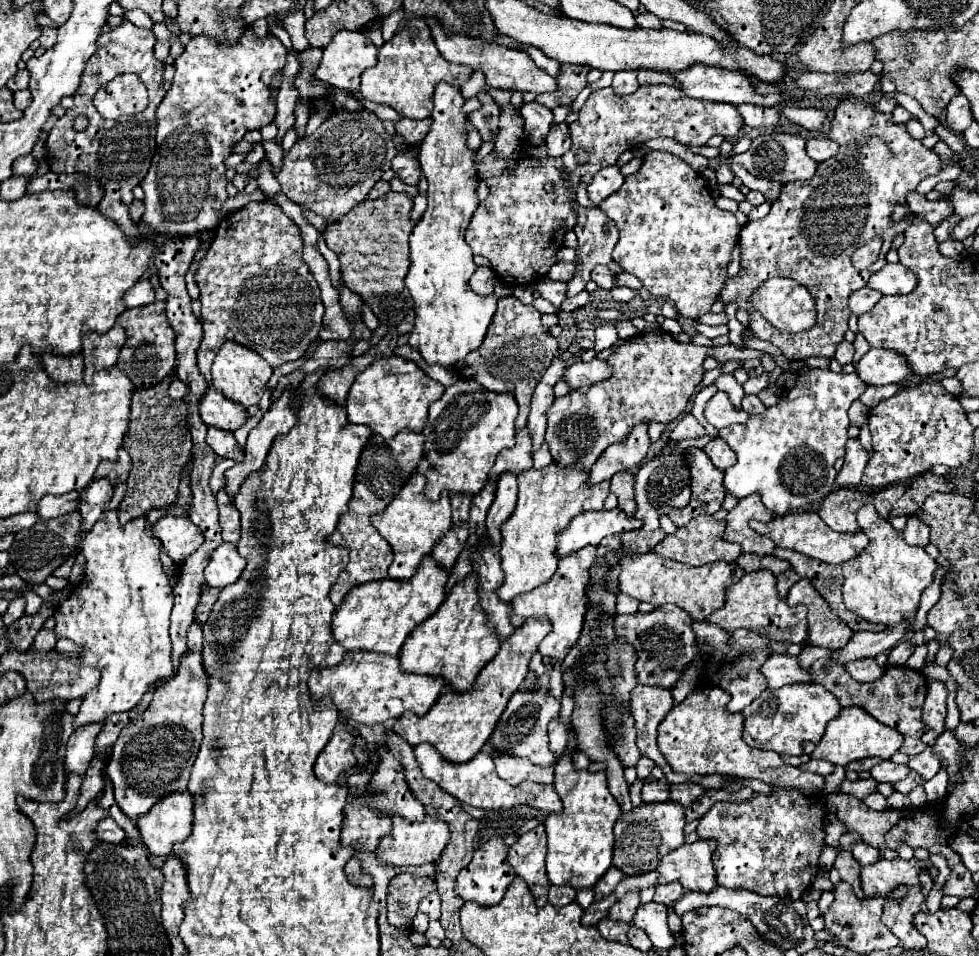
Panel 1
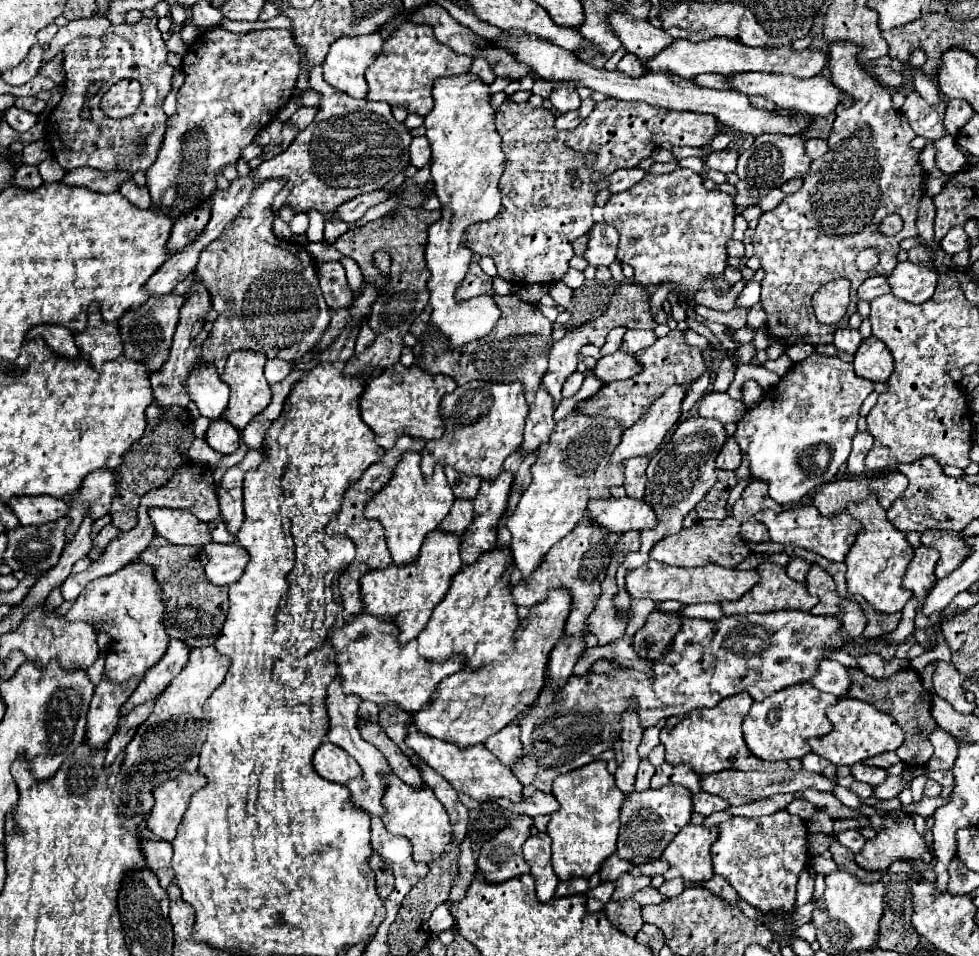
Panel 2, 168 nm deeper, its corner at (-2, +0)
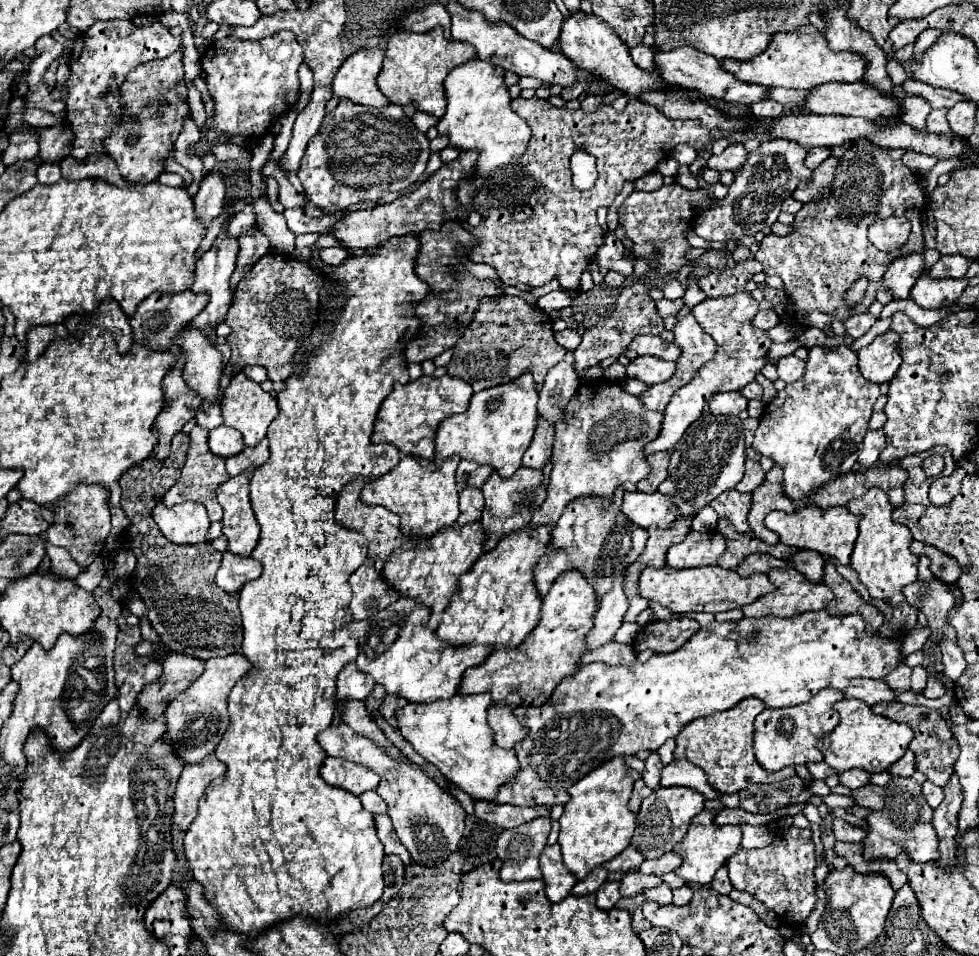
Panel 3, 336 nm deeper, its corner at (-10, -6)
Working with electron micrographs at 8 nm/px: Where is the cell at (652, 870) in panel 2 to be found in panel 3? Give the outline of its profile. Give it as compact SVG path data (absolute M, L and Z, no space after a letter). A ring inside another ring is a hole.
M668 853L656 861L644 861L640 865L640 873L646 875L666 875L670 871L674 871L676 867L680 867L680 857L676 853Z

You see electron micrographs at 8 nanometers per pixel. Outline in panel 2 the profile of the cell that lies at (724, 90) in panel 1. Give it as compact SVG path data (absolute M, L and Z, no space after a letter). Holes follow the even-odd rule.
M738 73L730 75L734 89L744 93L744 95L762 95L772 99L778 109L784 111L798 111L798 113L810 113L818 117L826 117L834 113L838 105L852 105L854 97L846 97L842 89L838 89L830 79L826 77L808 77L808 79L798 79L792 75L770 75L770 73Z

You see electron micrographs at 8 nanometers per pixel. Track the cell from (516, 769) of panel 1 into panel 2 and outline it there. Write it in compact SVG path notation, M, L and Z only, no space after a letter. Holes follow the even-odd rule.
M510 723L508 727L504 727L502 731L498 731L496 735L488 737L484 741L484 745L508 767L512 767L512 761L516 759L516 755L522 753L522 743L520 743L520 727L518 723Z

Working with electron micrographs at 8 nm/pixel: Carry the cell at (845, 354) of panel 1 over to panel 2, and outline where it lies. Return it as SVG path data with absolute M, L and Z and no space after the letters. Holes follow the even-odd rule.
M838 327L834 333L834 345L846 353L856 353L860 341L862 337L858 329L852 329L852 327Z

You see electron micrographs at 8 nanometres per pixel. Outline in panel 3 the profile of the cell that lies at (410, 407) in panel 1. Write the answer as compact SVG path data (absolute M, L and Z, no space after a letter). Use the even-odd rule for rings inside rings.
M450 375L420 377L406 385L396 383L392 393L382 401L378 409L372 443L392 443L404 455L418 455L424 459L434 459L436 457L434 439L436 439L438 425L452 415L464 413L472 393L474 391L472 387L468 387L468 383L464 383L462 379L450 377Z

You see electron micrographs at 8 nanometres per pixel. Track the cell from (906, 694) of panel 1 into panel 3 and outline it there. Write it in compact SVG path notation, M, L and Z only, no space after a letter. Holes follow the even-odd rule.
M900 701L876 703L876 705L872 705L872 711L876 715L882 715L882 717L888 717L888 719L910 725L910 729L914 731L910 751L916 757L916 769L920 773L924 773L928 777L928 781L932 781L936 785L944 785L950 779L950 775L954 771L954 763L956 763L958 755L960 755L960 747L958 747L958 741L948 731L948 725L940 717L940 713L936 713L936 711L928 709L928 707L922 707L922 705L904 705Z

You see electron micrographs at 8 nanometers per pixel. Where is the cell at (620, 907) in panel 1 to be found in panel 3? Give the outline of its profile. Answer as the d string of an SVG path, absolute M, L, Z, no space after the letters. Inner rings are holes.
M632 871L632 873L626 873L622 877L622 889L620 891L622 891L622 897L634 897L634 895L640 895L646 889L652 889L658 885L662 885L660 877L640 875L640 871Z

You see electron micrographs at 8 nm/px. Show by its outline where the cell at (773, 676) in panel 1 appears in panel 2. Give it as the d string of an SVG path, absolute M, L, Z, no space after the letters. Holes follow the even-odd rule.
M828 659L828 661L820 663L820 671L808 683L818 687L820 691L834 693L836 697L844 697L852 685L852 679L844 665Z

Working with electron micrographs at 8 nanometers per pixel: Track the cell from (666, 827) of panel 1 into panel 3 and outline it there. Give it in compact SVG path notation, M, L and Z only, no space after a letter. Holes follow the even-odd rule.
M670 787L654 791L650 797L646 797L640 805L640 811L636 813L636 831L630 839L630 845L636 847L644 859L658 859L674 849L676 843L680 843L688 831L690 821L704 809L704 797L688 787Z

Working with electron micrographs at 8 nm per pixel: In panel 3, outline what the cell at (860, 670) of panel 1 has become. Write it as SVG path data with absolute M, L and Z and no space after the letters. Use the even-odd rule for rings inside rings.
M898 663L894 669L890 669L890 673L884 677L884 681L894 691L908 691L910 689L910 673L912 673L912 669L906 663Z

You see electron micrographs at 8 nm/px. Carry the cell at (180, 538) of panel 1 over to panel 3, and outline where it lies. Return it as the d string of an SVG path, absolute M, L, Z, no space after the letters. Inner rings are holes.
M186 501L176 507L164 507L158 503L152 511L152 517L162 535L176 545L206 543L210 519L202 503Z

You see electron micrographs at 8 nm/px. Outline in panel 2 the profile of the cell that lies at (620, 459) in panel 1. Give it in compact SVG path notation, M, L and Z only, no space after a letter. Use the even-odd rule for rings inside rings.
M672 385L666 393L648 407L648 411L624 431L620 445L614 449L610 463L620 463L638 455L652 455L672 429L672 425L682 417L682 401L686 389L682 385Z

